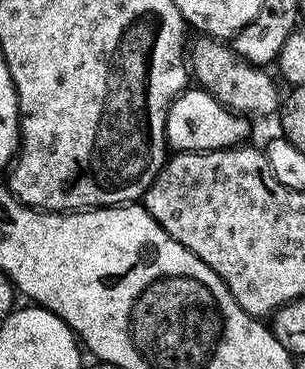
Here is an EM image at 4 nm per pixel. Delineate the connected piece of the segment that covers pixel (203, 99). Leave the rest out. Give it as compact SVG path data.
M187 87L170 104L166 116L166 143L180 153L203 153L209 149L228 149L243 144L250 133L251 122L243 114L224 108L211 93L201 87Z

